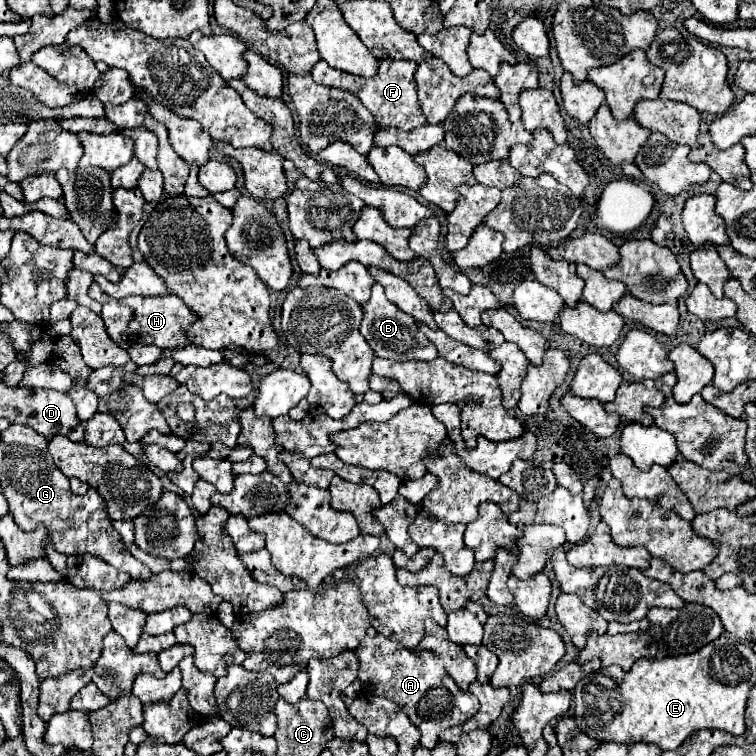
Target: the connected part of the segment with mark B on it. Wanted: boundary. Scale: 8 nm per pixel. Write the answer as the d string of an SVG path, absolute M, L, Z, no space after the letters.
M380 284L372 286L372 298L362 308L364 308L364 320L360 324L360 334L370 344L370 348L374 348L374 354L378 358L404 362L404 360L434 360L440 356L436 346L418 330L416 320L404 314L396 304L392 304L384 296L384 288L380 288Z

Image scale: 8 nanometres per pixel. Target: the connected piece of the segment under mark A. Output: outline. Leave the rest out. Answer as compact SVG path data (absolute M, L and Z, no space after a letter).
M376 634L374 638L366 636L354 652L360 658L358 680L362 682L362 690L396 702L408 714L412 724L422 732L420 744L424 748L434 748L442 730L462 726L476 714L476 696L460 690L432 652L412 652L400 642L388 640L382 634Z

